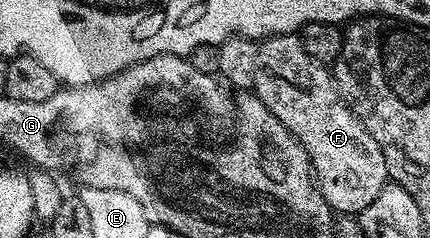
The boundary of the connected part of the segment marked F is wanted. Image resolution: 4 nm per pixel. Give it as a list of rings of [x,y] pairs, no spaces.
[[[297,34],[268,35],[258,43],[256,81],[252,91],[298,138],[310,158],[310,170],[314,172],[318,190],[331,209],[354,217],[380,197],[388,182],[380,145],[376,145],[364,124],[342,100],[331,68],[308,57]]]

